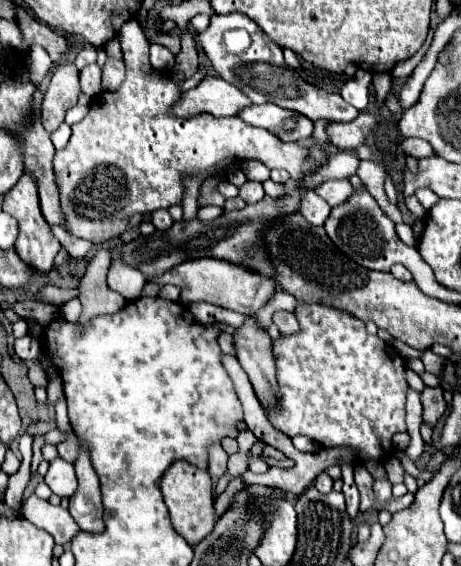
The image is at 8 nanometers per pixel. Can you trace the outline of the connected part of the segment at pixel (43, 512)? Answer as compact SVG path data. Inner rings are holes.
M32 495L32 497L28 497L24 501L22 511L24 511L24 517L30 523L34 523L40 529L48 531L58 545L68 543L80 531L78 525L76 525L76 521L68 513L68 509L64 509L60 505L56 507L50 501L38 499L36 495Z

